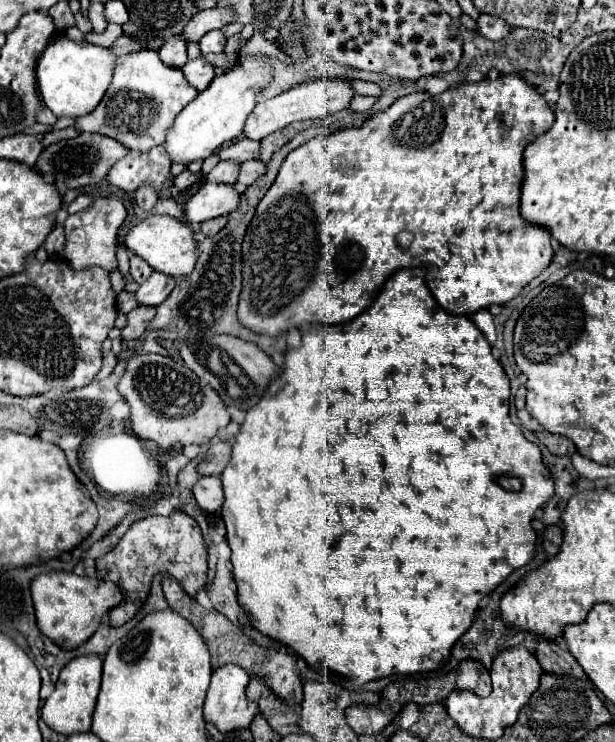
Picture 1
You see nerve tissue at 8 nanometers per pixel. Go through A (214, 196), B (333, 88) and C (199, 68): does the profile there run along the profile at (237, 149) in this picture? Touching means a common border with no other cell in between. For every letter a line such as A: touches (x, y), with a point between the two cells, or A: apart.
A: apart
B: touches (252, 139)
C: apart

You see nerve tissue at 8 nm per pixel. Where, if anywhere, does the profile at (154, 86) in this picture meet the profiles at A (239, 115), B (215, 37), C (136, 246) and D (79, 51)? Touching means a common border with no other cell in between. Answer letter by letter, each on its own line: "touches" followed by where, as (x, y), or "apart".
A: touches (176, 117)
B: apart
C: apart
D: touches (104, 93)

